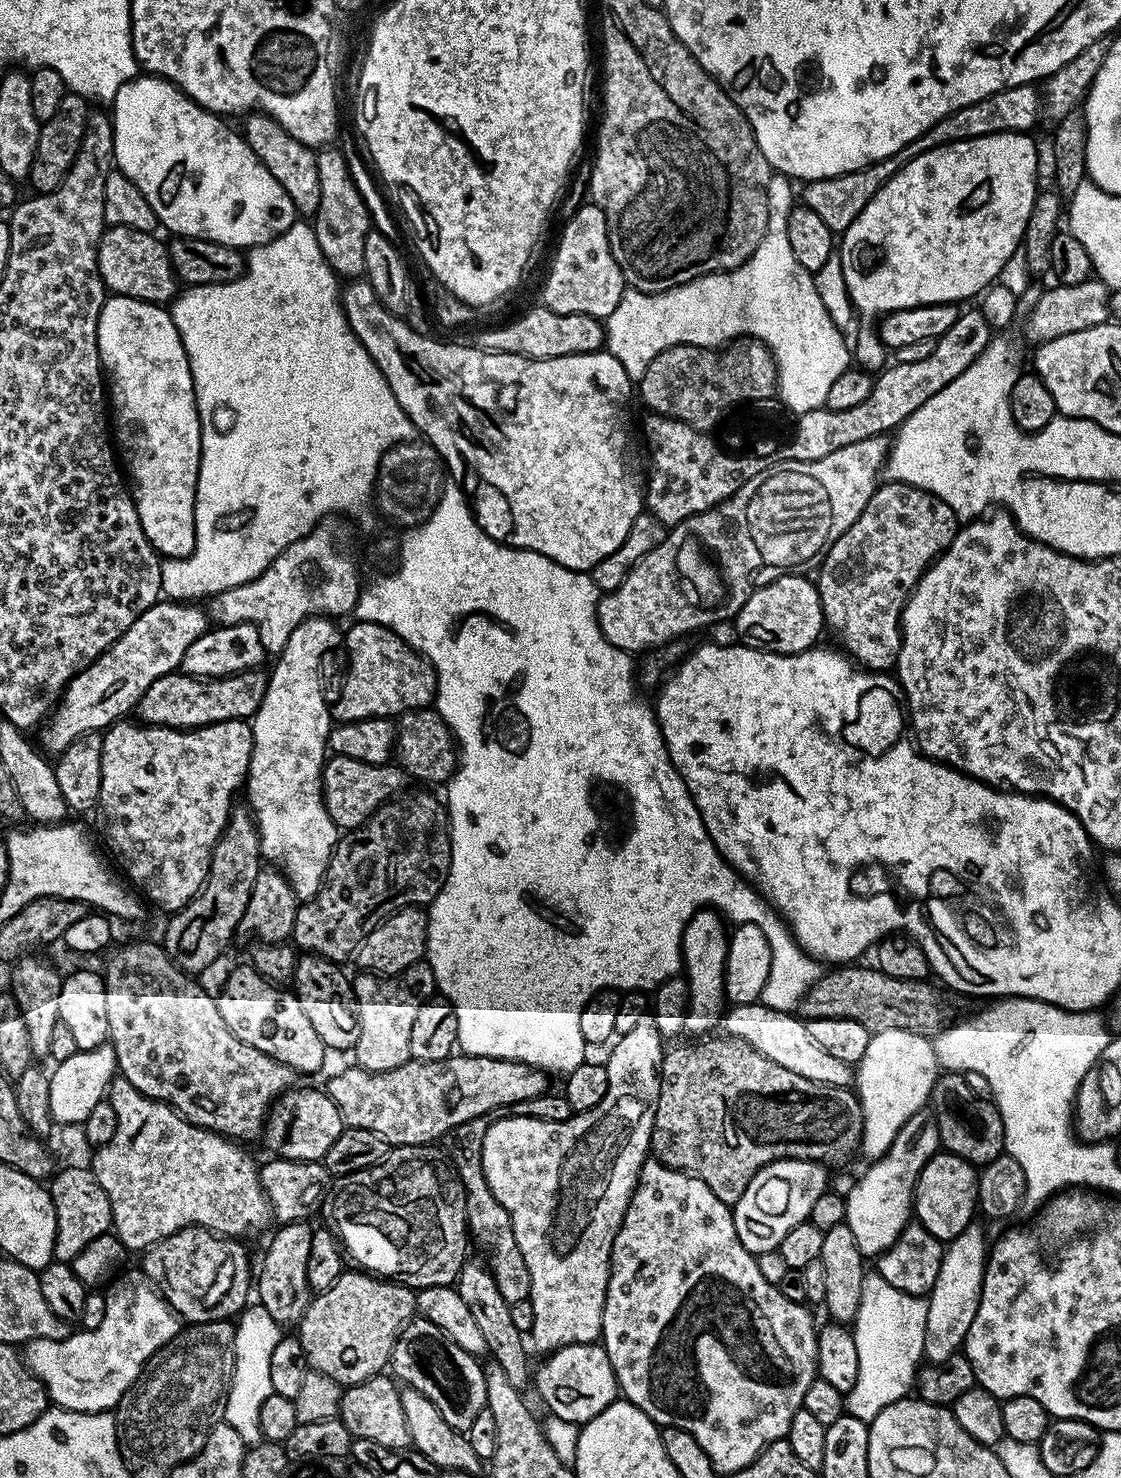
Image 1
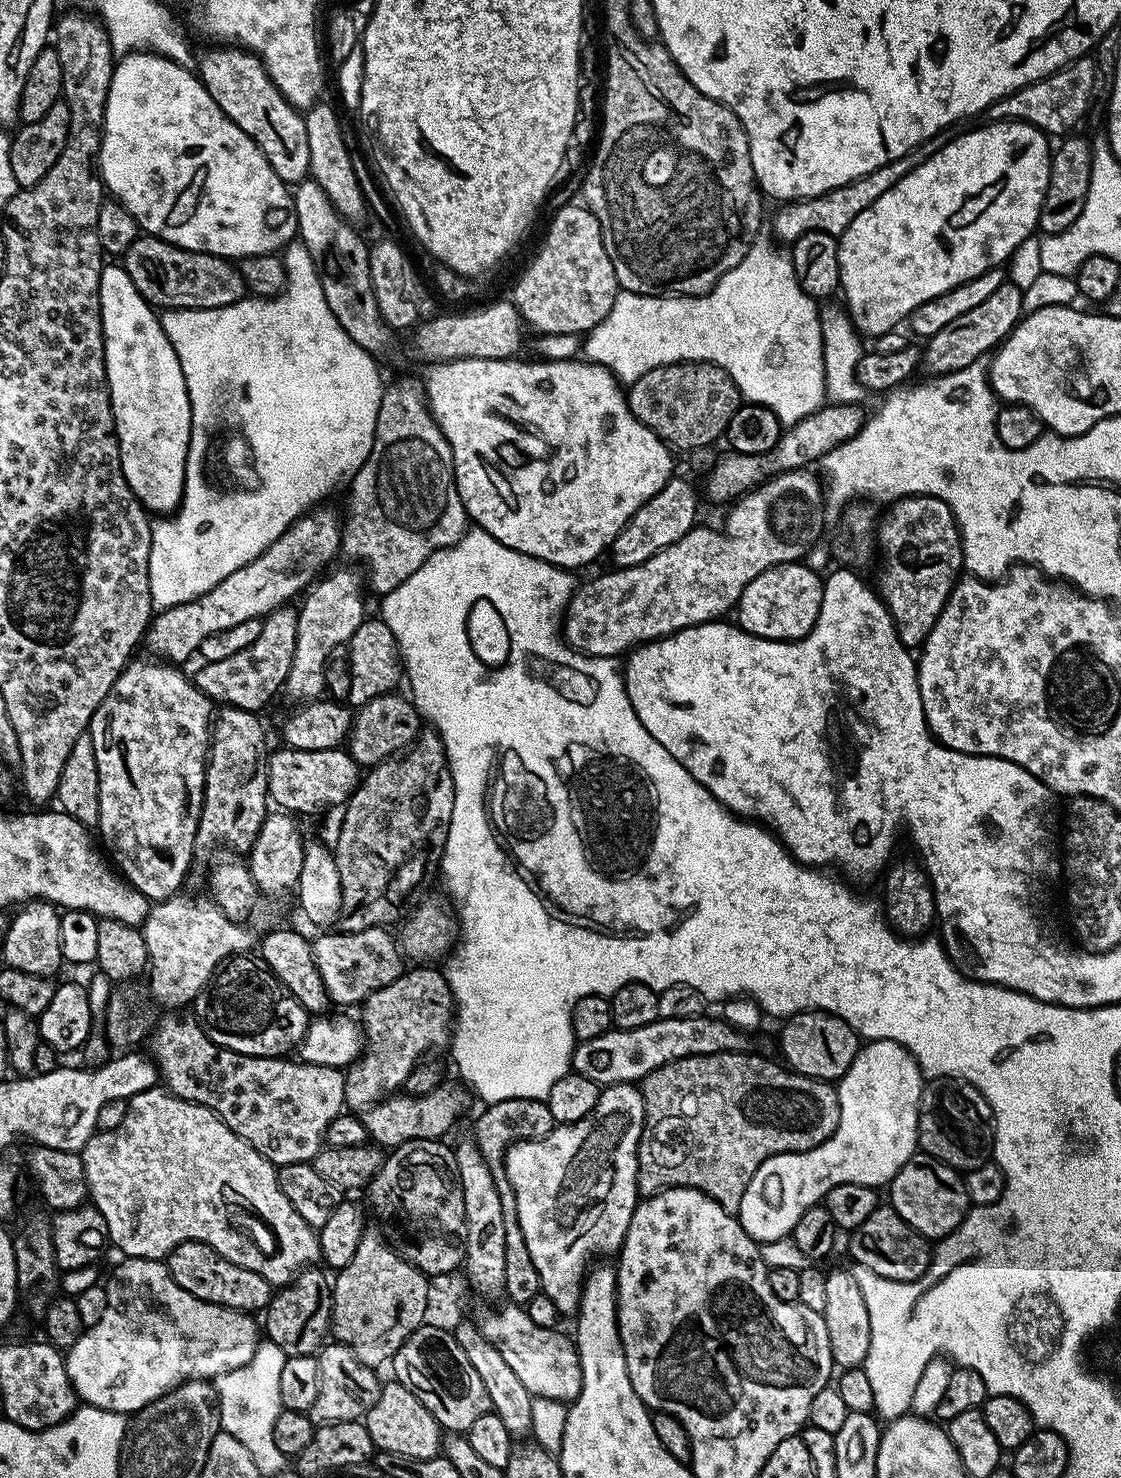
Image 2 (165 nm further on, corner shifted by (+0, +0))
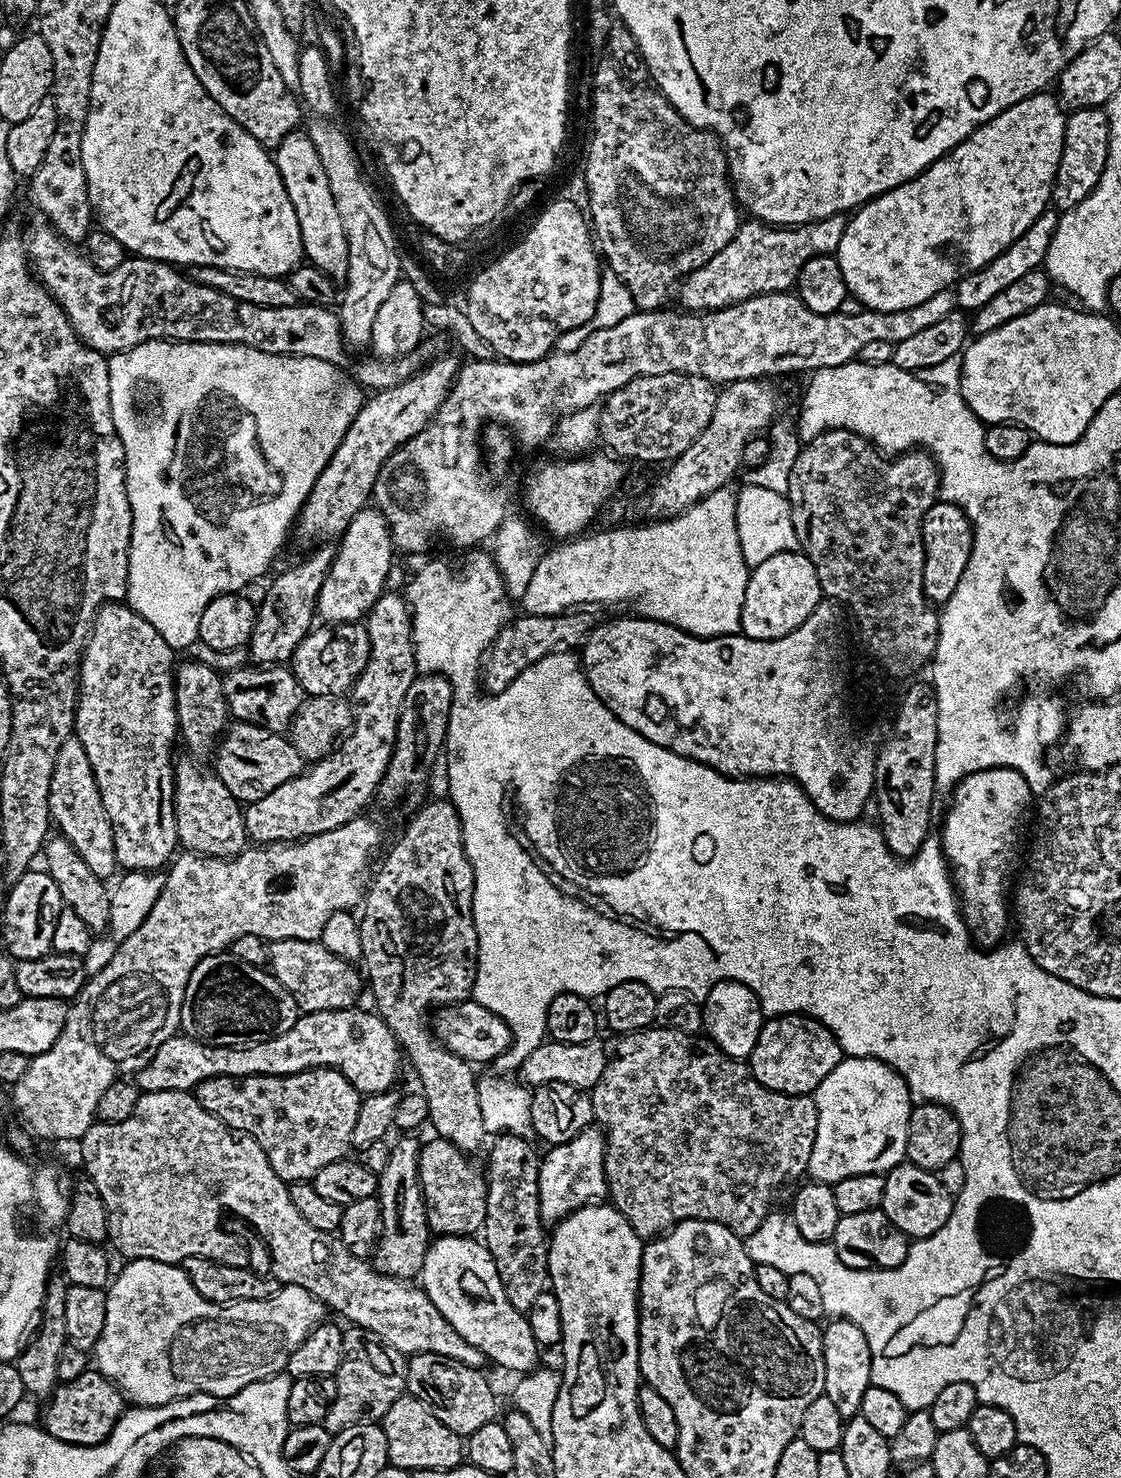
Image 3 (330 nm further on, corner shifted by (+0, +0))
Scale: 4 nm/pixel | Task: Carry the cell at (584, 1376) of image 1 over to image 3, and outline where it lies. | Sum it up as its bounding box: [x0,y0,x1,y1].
[418,1236,541,1374]

